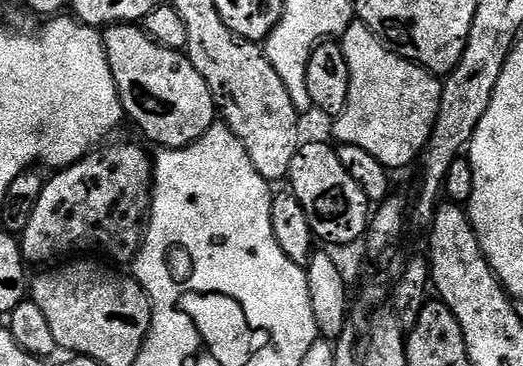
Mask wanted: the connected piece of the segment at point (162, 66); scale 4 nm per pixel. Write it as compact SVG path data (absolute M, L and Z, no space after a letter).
M137 24L112 25L104 29L103 39L107 62L111 66L111 74L115 78L115 86L119 90L124 115L128 119L130 116L141 127L141 132L147 139L161 144L157 146L162 149L185 148L189 144L194 144L203 134L207 134L209 127L218 119L217 104L213 100L213 95L203 74L199 74L199 70L195 70L195 66L189 61L185 52L159 47L146 34L144 27Z

